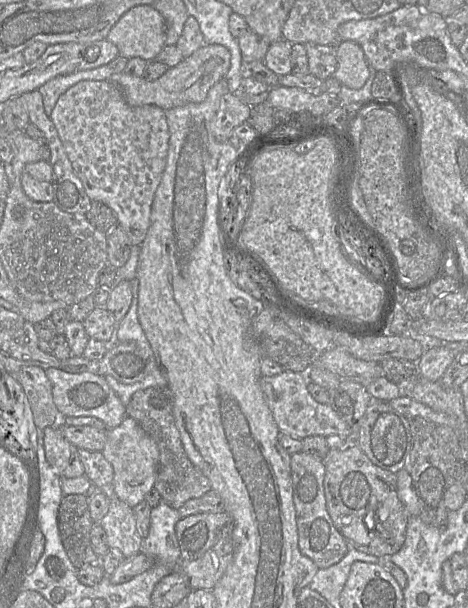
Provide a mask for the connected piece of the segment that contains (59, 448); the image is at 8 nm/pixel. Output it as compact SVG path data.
M58 426L43 429L44 449L47 462L61 478L76 478L85 473L79 449L70 443Z

